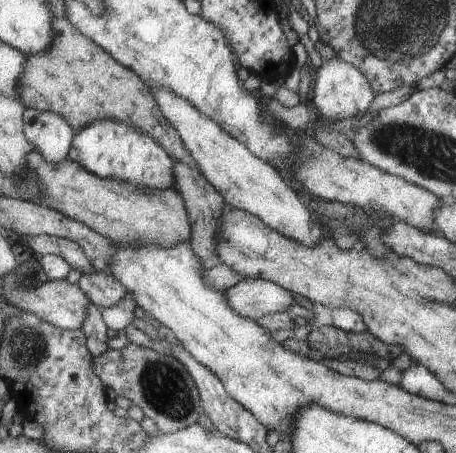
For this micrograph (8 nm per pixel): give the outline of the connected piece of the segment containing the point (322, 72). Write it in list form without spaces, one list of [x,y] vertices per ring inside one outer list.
[[[337,58],[323,60],[321,66],[316,70],[317,78],[313,90],[313,103],[318,114],[327,118],[353,118],[363,115],[369,110],[376,93],[372,90],[370,81],[366,74],[357,66]]]

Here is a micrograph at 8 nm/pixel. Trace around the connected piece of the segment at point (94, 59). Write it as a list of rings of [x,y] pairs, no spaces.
[[[54,18],[54,47],[27,56],[18,88],[27,109],[52,111],[65,117],[77,130],[98,119],[116,119],[150,133],[177,161],[197,167],[178,130],[159,109],[150,86],[131,68],[120,64],[109,52],[84,36],[66,18]]]

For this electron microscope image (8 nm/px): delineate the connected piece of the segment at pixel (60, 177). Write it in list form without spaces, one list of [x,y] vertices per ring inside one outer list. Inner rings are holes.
[[[37,150],[29,154],[29,162],[42,184],[43,194],[37,203],[85,224],[111,241],[135,246],[155,244],[167,249],[192,241],[193,229],[186,202],[174,187],[151,189],[127,181],[102,178],[69,158],[62,163],[46,160]]]

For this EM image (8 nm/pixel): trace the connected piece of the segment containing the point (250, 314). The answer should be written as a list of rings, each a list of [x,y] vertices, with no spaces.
[[[245,278],[226,291],[226,298],[243,317],[257,322],[267,314],[286,312],[297,304],[292,291],[264,279]]]

